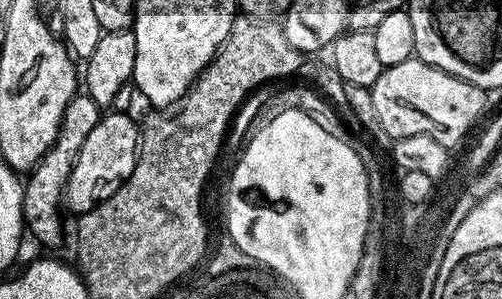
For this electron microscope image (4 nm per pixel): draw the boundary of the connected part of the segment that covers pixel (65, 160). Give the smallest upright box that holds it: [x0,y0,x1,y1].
[23,95,103,245]

